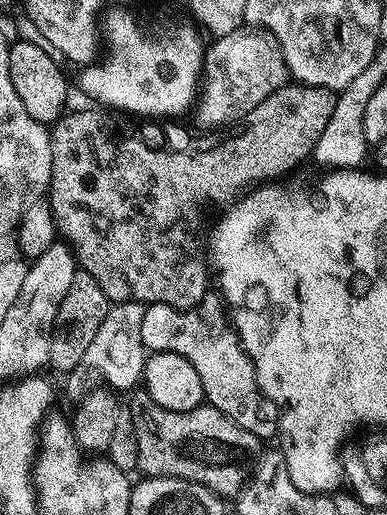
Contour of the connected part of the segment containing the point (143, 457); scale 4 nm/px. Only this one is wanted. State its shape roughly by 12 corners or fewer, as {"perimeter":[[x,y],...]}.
{"perimeter":[[130,392],[144,476],[238,496],[261,440],[216,407]]}

